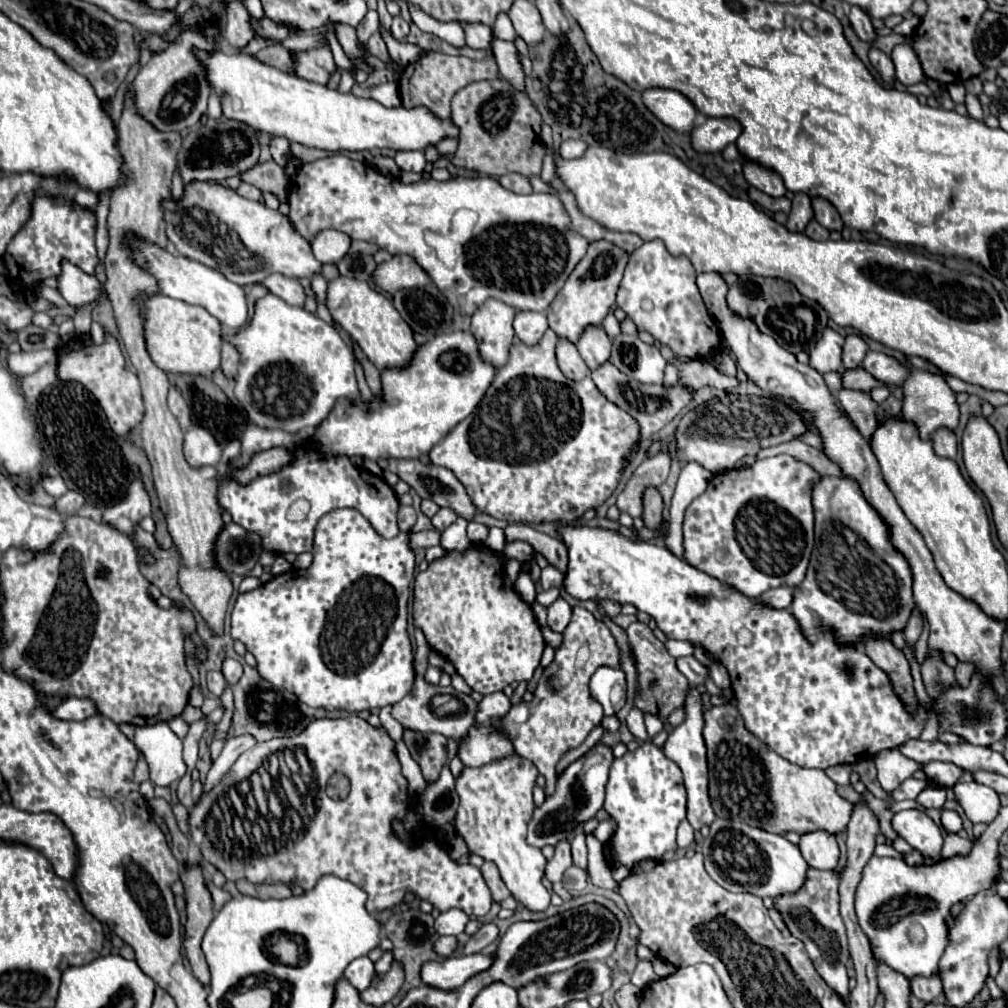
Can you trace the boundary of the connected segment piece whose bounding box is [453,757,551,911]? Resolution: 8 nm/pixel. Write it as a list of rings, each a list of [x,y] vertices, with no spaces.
[[[523,757],[501,759],[479,769],[465,767],[457,779],[461,805],[453,825],[471,853],[477,853],[485,861],[493,861],[499,867],[501,879],[519,905],[529,911],[547,911],[551,905],[551,893],[543,885],[547,859],[541,849],[531,847],[525,839],[535,809],[533,789],[537,775],[537,767]]]

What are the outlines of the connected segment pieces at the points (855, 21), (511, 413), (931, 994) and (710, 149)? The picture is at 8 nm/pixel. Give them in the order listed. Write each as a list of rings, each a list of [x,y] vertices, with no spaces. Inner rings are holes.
[[[851,7],[851,13],[849,13],[849,21],[851,21],[851,27],[853,31],[857,33],[857,37],[869,45],[875,43],[877,39],[877,33],[871,25],[871,19],[869,15],[865,15],[865,11],[861,11],[859,7]]]
[[[547,331],[541,339],[541,343],[537,347],[527,347],[525,343],[517,343],[511,347],[509,353],[509,363],[507,367],[501,367],[495,375],[495,381],[491,383],[489,391],[485,393],[485,399],[479,403],[477,411],[473,411],[473,415],[469,415],[467,419],[463,419],[441,443],[437,443],[429,457],[433,465],[441,465],[449,471],[453,471],[455,477],[461,477],[461,483],[465,485],[467,493],[471,495],[473,503],[479,507],[481,513],[487,513],[491,517],[498,520],[509,521],[509,523],[541,523],[541,521],[565,521],[565,523],[579,523],[583,513],[587,509],[593,507],[601,507],[603,501],[607,497],[611,497],[611,493],[615,491],[615,487],[621,481],[623,469],[629,465],[629,461],[637,455],[639,443],[641,443],[641,429],[637,419],[633,419],[627,411],[623,411],[621,407],[617,407],[615,403],[611,403],[599,389],[597,385],[585,377],[581,383],[573,383],[571,379],[565,379],[565,375],[561,375],[559,367],[557,367],[557,359],[555,359],[555,345],[557,345],[557,337],[553,335],[553,331]]]
[[[917,975],[917,977],[911,977],[909,981],[911,981],[911,993],[923,1003],[931,1003],[943,991],[939,975],[929,975],[929,977]]]
[[[707,119],[691,133],[691,147],[697,153],[721,153],[741,135],[741,125],[735,119]]]

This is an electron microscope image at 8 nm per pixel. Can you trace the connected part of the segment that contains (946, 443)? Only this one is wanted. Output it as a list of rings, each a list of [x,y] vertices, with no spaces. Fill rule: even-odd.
[[[937,431],[933,435],[933,449],[939,457],[947,457],[947,459],[955,459],[957,455],[957,439],[953,431]]]

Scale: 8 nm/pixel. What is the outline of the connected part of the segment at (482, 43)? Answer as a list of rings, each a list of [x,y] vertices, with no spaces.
[[[481,23],[477,25],[463,25],[465,29],[465,37],[467,37],[467,45],[471,49],[493,49],[493,29],[485,27]]]

